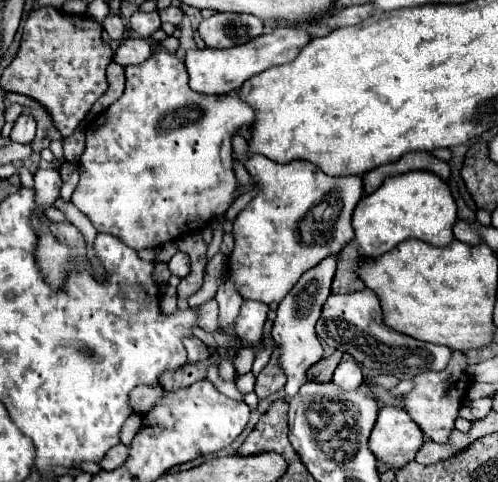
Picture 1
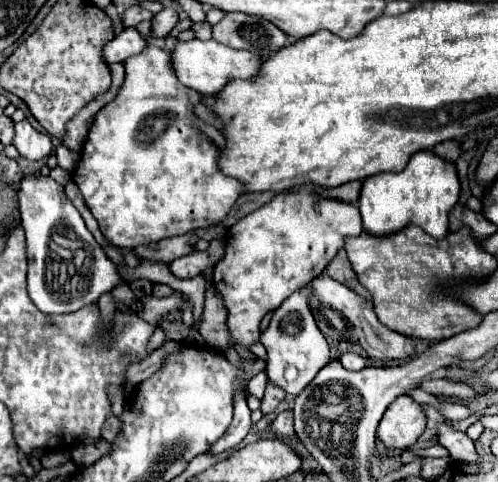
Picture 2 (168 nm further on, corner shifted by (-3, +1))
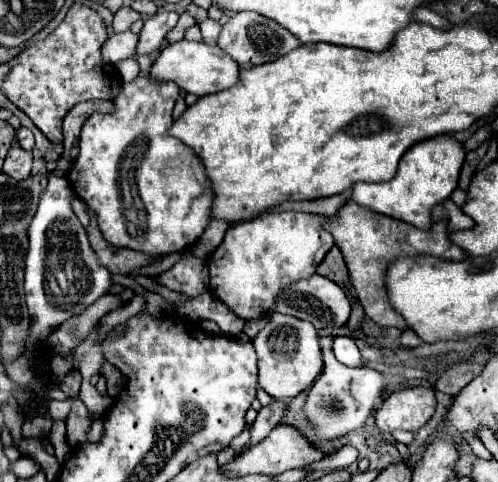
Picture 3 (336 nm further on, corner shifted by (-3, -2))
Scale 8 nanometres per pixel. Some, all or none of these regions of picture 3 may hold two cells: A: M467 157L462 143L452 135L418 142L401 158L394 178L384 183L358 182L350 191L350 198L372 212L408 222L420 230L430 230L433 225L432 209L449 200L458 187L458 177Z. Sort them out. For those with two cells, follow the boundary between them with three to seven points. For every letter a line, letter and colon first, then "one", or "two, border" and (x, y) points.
A: one

